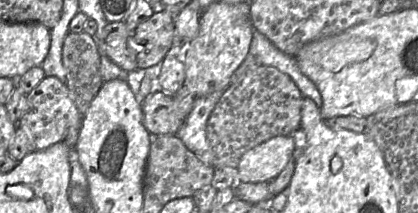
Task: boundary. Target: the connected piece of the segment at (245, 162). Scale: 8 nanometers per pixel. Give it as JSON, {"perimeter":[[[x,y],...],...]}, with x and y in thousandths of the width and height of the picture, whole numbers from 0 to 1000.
{"perimeter":[[[699,634],[653,643],[581,723],[569,770],[569,840],[581,859],[656,845],[689,770],[706,709]]]}

